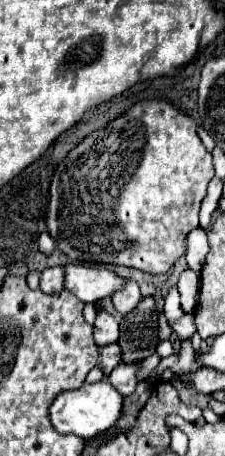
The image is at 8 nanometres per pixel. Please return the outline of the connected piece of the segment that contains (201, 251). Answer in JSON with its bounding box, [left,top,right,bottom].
[185,227,209,271]

